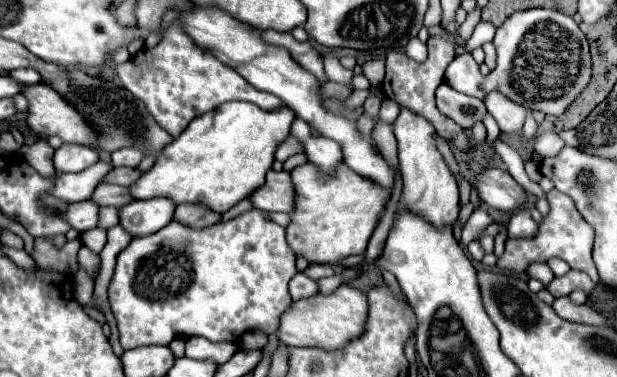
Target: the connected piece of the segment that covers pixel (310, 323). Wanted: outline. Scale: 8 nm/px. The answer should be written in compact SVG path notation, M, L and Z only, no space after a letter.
M340 285L330 295L314 295L292 303L280 317L278 339L290 347L320 347L326 351L342 349L346 343L362 337L368 319L368 295L356 287Z

